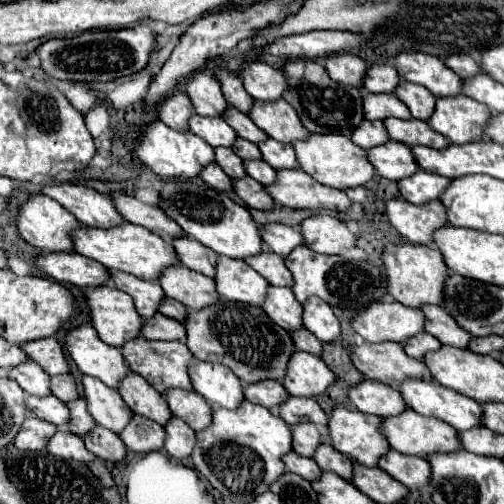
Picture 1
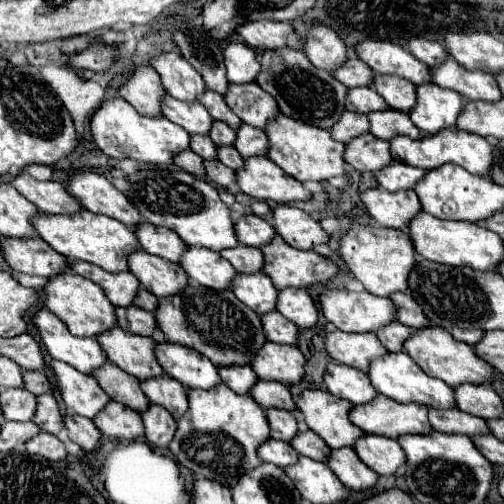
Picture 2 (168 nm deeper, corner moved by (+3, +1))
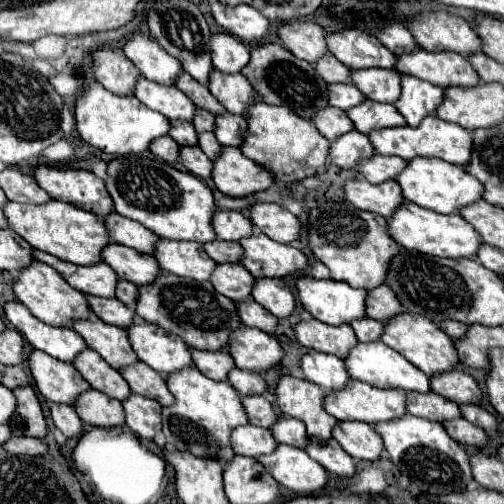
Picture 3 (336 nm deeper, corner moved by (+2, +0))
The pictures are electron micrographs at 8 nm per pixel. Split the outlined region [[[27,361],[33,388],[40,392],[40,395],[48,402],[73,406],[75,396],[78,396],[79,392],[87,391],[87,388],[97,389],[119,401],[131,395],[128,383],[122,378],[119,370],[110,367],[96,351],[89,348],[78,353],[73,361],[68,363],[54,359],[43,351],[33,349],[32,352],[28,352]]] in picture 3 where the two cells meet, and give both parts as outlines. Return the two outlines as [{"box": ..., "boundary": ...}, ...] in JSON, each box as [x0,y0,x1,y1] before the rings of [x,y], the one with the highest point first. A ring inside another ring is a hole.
[{"box":[71,348,131,401],"boundary":[[[86,348],[78,353],[71,363],[90,384],[90,388],[119,401],[131,395],[128,383],[122,378],[119,370],[110,367],[96,351]]]},{"box":[27,349,90,406],"boundary":[[[38,349],[28,352],[27,361],[33,388],[48,402],[73,406],[75,396],[90,388],[71,362],[59,361]]]}]

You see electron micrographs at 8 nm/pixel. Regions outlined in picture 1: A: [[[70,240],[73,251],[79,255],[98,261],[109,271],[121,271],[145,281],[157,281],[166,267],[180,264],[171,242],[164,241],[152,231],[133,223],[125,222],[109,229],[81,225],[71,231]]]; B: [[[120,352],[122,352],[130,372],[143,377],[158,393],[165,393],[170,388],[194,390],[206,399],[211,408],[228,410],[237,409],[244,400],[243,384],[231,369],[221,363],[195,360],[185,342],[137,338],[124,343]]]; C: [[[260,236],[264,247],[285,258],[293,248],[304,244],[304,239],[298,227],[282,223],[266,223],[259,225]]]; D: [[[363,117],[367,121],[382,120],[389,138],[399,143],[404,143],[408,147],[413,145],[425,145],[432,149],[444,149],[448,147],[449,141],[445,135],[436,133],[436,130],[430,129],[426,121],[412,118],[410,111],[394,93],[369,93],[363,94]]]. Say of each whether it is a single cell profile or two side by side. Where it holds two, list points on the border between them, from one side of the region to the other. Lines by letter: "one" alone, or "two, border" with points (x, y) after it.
A: one
B: two, border (194, 359), (188, 366), (189, 380), (194, 389)
C: one
D: two, border (411, 118), (404, 119), (388, 116), (382, 120)

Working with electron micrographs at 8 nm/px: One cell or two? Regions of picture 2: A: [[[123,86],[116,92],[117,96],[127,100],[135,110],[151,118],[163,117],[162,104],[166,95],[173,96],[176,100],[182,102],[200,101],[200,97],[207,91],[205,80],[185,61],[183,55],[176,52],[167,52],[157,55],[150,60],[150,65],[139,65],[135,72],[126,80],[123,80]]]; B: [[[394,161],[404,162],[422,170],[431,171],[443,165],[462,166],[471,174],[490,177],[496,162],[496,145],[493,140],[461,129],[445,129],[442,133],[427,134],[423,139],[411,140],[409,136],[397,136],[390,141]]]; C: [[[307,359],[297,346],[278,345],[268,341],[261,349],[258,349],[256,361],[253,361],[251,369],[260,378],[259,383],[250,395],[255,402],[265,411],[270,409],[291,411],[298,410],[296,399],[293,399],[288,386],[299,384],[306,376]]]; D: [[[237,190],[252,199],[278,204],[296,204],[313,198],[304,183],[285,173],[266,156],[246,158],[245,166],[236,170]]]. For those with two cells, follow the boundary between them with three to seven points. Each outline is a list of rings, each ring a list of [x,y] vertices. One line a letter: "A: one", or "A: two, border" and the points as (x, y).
A: two, border (150, 64), (160, 76), (161, 84), (168, 94)
B: one
C: two, border (260, 380), (279, 381), (287, 386)
D: one

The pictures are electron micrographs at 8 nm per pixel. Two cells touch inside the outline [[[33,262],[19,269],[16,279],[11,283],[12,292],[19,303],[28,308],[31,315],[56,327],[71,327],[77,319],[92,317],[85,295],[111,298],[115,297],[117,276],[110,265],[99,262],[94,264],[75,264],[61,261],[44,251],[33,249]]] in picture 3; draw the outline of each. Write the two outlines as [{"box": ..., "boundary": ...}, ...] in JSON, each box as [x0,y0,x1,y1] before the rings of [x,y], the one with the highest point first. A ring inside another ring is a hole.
[{"box":[31,249,118,297],"boundary":[[[33,249],[31,255],[33,260],[41,261],[53,267],[74,290],[96,297],[115,297],[118,278],[110,265],[103,262],[94,264],[70,263],[61,261],[57,257],[38,249]]]},{"box":[11,260,92,327],"boundary":[[[33,260],[27,267],[19,269],[11,287],[17,301],[26,306],[31,315],[48,325],[71,327],[71,324],[77,319],[90,319],[92,317],[85,294],[74,290],[53,267],[41,261]]]}]

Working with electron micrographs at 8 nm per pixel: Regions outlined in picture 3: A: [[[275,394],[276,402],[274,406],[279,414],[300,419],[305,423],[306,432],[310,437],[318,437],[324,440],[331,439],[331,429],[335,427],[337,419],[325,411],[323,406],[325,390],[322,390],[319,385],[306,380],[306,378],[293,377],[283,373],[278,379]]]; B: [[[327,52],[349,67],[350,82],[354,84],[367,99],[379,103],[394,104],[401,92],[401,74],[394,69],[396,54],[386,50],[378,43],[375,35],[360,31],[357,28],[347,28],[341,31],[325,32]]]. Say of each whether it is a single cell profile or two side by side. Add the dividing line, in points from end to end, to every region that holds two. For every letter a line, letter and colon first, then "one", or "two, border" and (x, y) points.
A: one
B: two, border (393, 69), (370, 66), (351, 70)

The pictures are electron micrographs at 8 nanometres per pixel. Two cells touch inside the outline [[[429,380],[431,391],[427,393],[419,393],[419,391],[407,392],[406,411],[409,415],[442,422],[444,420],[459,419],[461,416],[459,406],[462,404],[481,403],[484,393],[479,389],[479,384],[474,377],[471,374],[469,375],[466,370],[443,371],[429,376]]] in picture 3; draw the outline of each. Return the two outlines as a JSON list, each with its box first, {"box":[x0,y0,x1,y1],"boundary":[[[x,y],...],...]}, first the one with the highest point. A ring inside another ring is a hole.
[{"box":[429,370,482,406],"boundary":[[[449,370],[429,376],[430,389],[438,395],[459,406],[462,404],[480,404],[482,395],[479,384],[466,370]]]},{"box":[406,390,461,422],"boundary":[[[432,390],[427,393],[407,392],[406,411],[409,415],[439,422],[459,419],[461,416],[457,403],[434,393]]]}]

